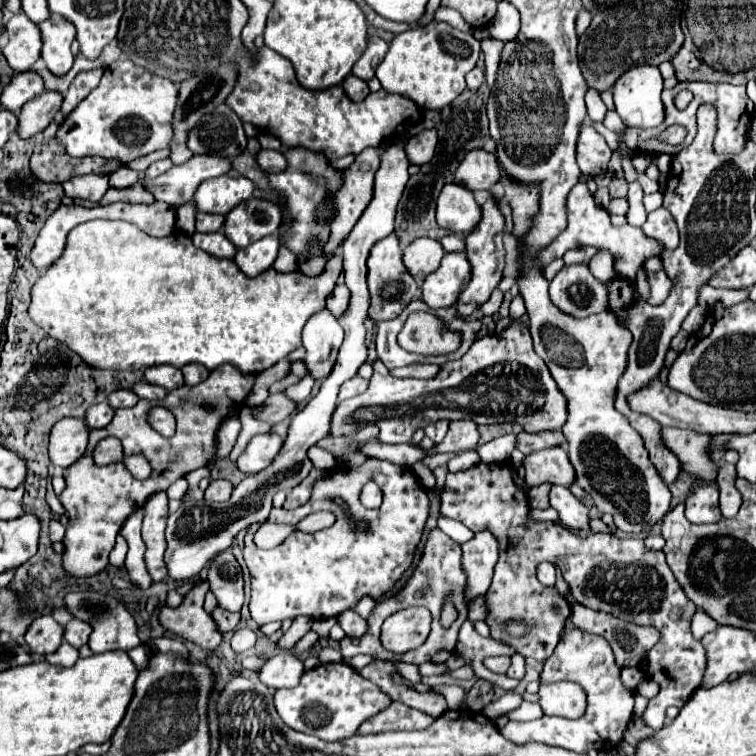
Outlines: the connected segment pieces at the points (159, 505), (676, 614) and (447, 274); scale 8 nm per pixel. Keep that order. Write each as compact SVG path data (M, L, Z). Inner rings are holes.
M166 493L152 495L146 505L144 515L144 527L142 527L142 539L146 543L146 569L152 577L152 583L158 583L166 577L166 565L162 563L162 555L166 549L164 541L164 527L166 527L166 515L168 515L168 497Z
M480 461L466 471L448 473L442 491L440 515L464 523L474 533L486 529L494 535L504 535L500 537L502 551L494 567L494 579L484 595L484 607L488 611L484 623L490 627L492 639L504 641L522 657L546 661L552 655L570 609L566 609L566 599L554 587L544 587L536 579L536 567L542 561L554 561L578 603L588 605L586 601L602 601L604 613L612 613L640 625L654 625L662 633L660 643L648 651L640 665L650 679L660 683L660 693L650 699L648 709L642 715L646 725L656 731L662 729L666 709L670 705L684 705L692 691L698 689L702 671L706 669L706 651L690 633L690 619L696 605L690 603L680 583L674 579L662 551L648 549L644 541L634 535L616 537L608 533L592 533L588 537L580 537L558 523L534 521L530 517L528 497L516 487L514 471L508 461ZM506 619L526 621L530 625L526 639L516 641L510 639L510 635L504 635L500 623Z
M446 253L440 267L422 283L422 301L430 309L452 307L470 281L470 263L464 253Z

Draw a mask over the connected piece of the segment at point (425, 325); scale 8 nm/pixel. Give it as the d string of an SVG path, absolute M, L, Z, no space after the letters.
M412 313L398 335L398 343L414 353L442 355L454 351L460 337L446 331L432 313Z

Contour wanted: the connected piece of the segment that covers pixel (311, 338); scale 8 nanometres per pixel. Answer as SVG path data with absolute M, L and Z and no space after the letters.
M322 309L308 319L302 331L302 343L306 347L304 361L312 377L320 379L330 375L342 339L344 331L330 309Z

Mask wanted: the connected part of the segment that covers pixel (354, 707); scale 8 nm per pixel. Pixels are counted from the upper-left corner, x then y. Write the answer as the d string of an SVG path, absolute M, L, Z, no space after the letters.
M342 661L304 671L298 687L278 689L274 693L274 705L282 721L292 729L316 735L322 741L340 741L352 737L360 723L388 707L388 703L388 695L384 695L374 683L362 679L356 669Z

